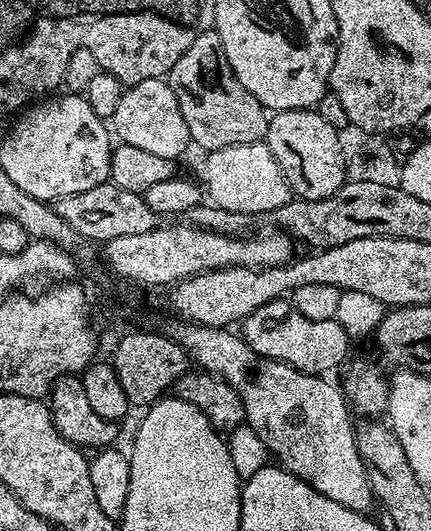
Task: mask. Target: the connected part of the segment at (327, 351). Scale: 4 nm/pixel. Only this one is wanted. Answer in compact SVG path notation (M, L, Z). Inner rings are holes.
M288 299L266 303L255 309L242 322L244 341L251 349L258 351L260 357L269 357L275 361L293 365L303 373L317 375L328 375L331 369L345 364L348 335L350 335L349 330L336 319L330 321L306 319L306 315L297 311Z

